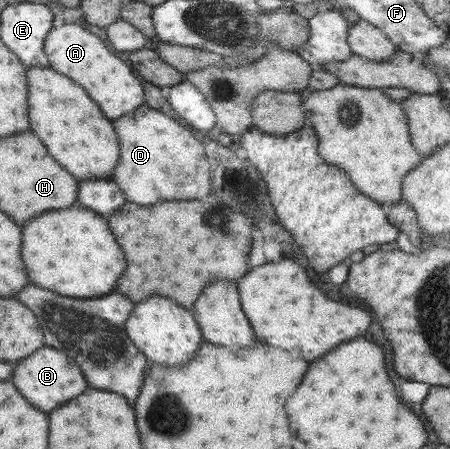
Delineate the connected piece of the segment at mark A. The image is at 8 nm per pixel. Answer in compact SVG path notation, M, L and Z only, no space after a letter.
M72 23L52 27L44 38L43 50L48 60L48 67L84 87L90 99L108 120L118 119L124 113L130 113L144 104L142 85L138 83L130 67L116 55L112 55L100 38L88 33L86 29Z

